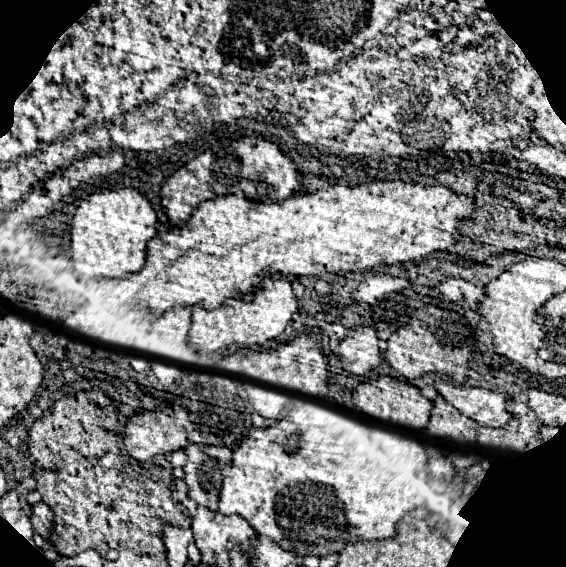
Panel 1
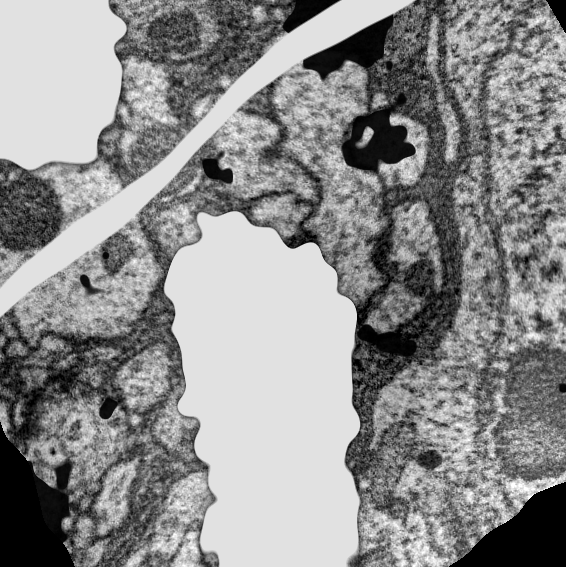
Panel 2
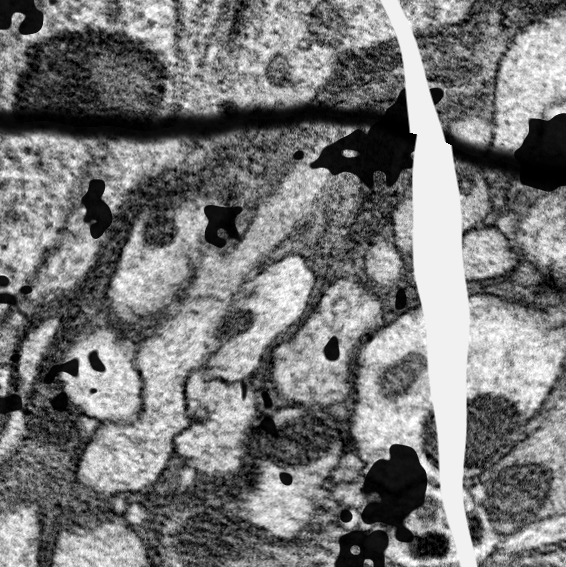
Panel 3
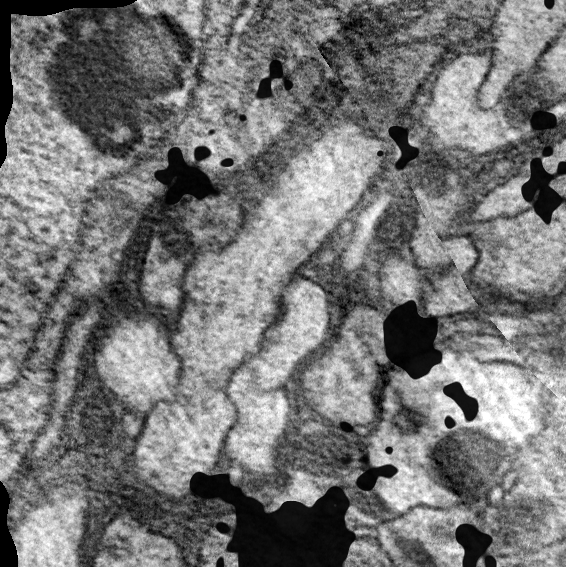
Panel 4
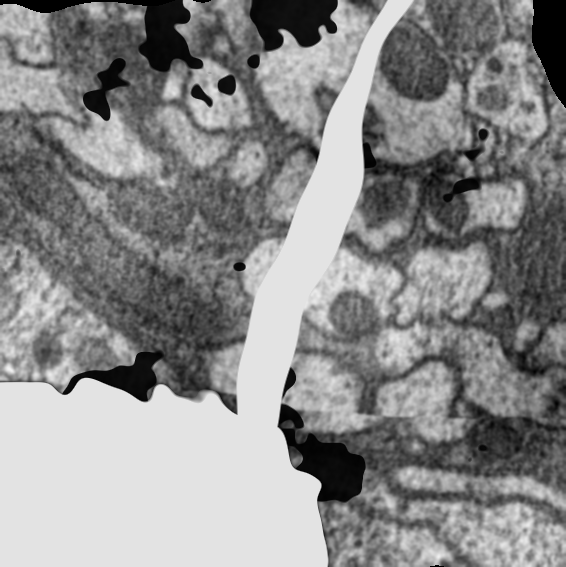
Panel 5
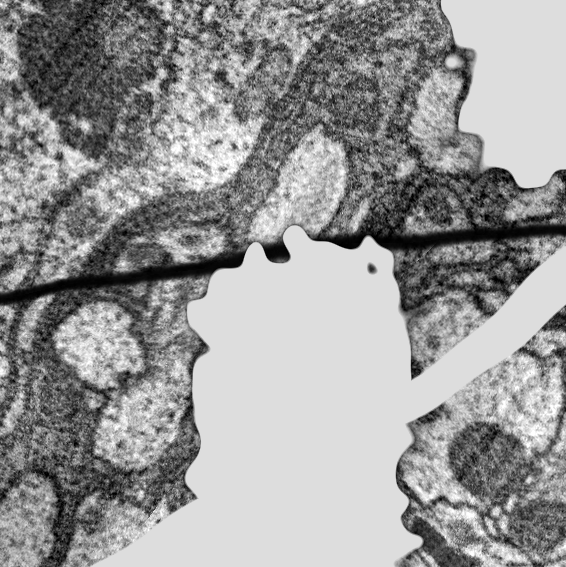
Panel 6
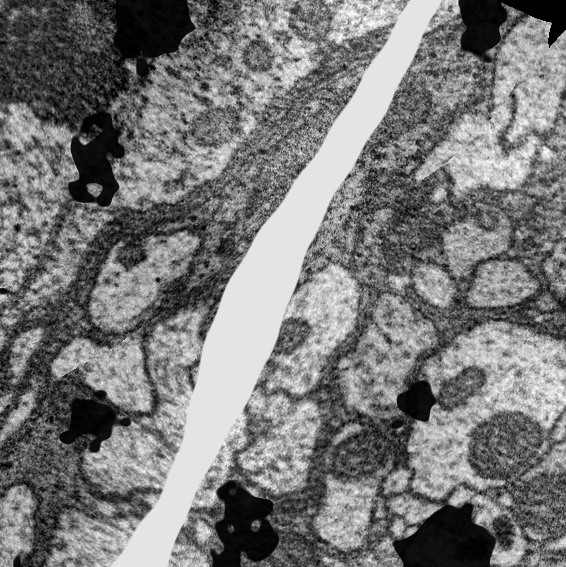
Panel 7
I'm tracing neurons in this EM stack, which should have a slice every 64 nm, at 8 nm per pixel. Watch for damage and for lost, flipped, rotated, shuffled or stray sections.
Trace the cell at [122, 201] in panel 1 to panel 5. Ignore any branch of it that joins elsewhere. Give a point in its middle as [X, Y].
[411, 407]

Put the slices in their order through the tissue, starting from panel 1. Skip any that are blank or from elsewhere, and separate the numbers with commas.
1, 4, 6, 2, 3, 7, 5

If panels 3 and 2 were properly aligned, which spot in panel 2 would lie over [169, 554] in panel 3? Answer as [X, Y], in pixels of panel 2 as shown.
[196, 0]

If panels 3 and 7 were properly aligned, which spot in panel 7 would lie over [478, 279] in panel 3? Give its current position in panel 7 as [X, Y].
[492, 306]

